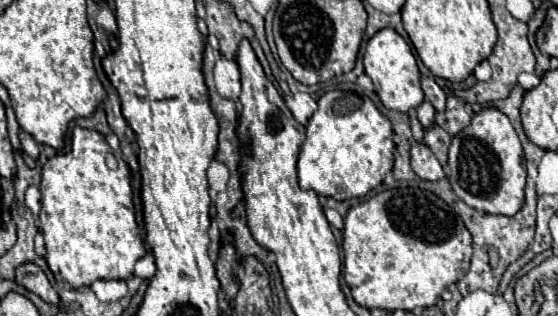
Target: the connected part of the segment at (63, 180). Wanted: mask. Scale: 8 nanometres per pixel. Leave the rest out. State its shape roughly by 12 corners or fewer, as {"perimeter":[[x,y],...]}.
{"perimeter":[[99,131],[41,171],[59,283],[127,279],[145,255],[130,168]]}

